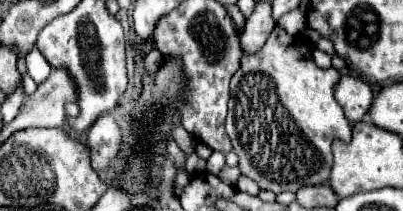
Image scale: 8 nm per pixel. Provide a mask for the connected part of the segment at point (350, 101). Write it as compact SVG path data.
M342 75L334 87L334 97L342 105L346 119L350 123L358 123L366 115L372 99L374 99L374 93L372 93L370 85L366 85L366 81L362 81L360 77Z

